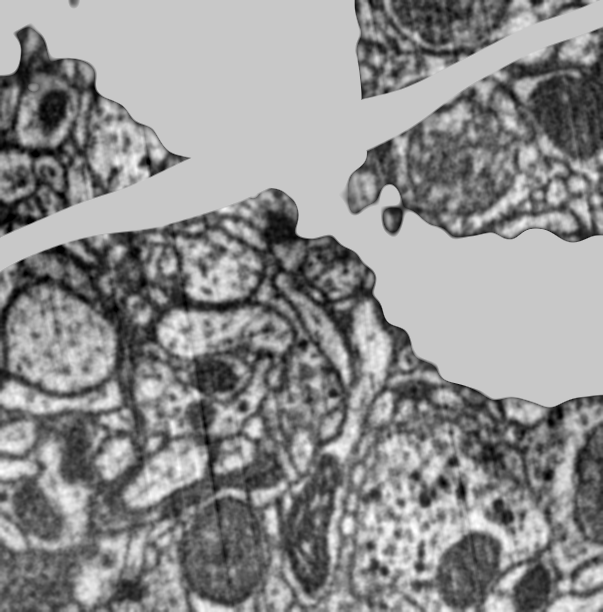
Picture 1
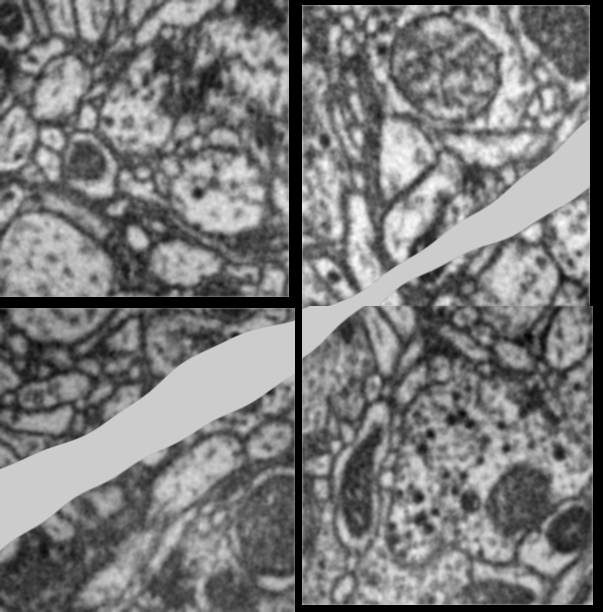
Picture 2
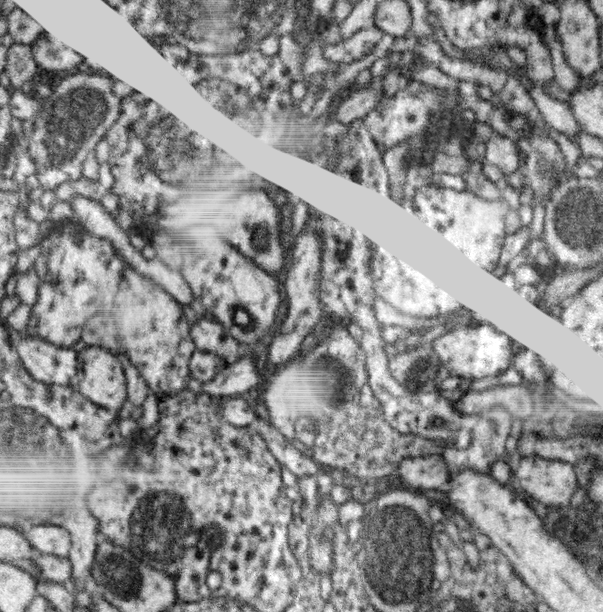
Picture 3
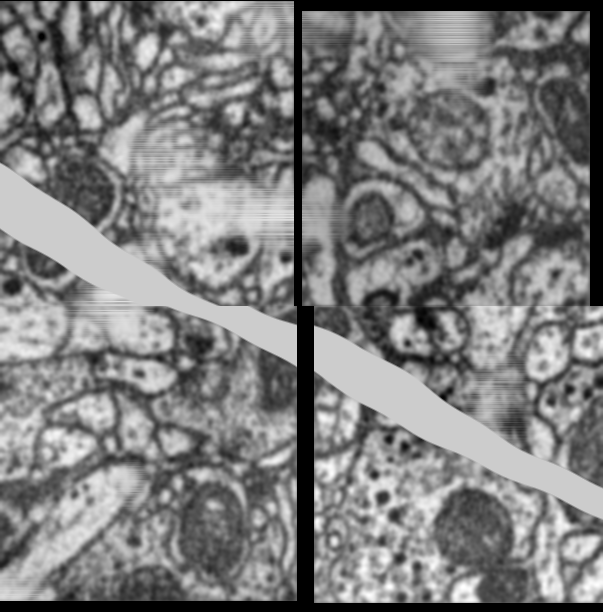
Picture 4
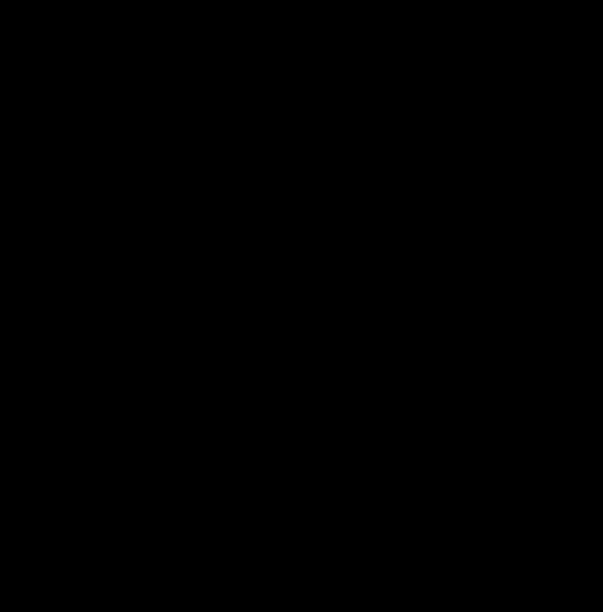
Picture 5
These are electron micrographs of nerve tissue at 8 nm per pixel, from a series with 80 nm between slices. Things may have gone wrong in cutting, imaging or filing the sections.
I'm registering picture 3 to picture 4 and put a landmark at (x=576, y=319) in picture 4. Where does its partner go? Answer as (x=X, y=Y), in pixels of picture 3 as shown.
(x=74, y=342)

